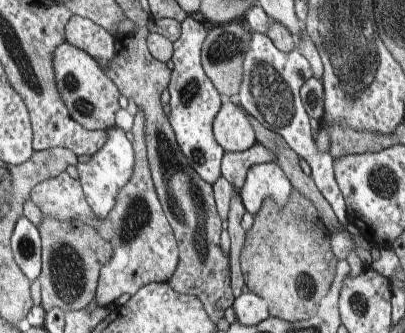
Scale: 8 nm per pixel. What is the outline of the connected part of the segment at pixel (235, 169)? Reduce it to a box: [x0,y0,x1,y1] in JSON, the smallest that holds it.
[220,141,277,191]

